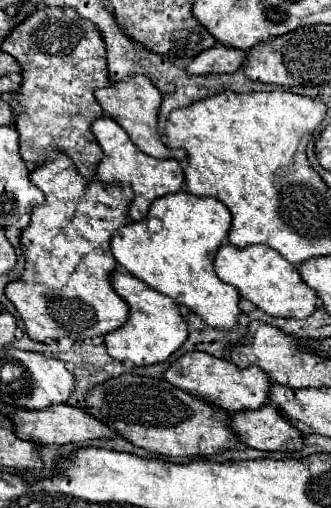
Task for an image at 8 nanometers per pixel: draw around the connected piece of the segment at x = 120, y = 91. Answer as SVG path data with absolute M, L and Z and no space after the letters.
M134 74L130 78L124 78L120 82L112 82L106 88L98 88L94 92L98 104L104 108L104 112L116 120L126 134L130 136L130 140L148 156L152 158L174 158L176 160L184 160L186 152L184 150L170 150L162 144L160 136L158 136L158 128L156 128L156 116L158 116L158 108L160 108L160 90L144 76L144 74Z

